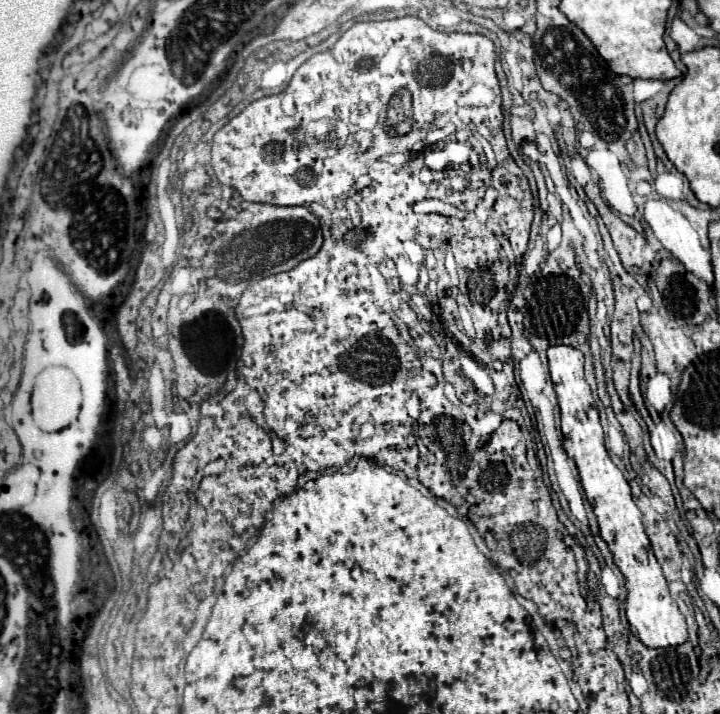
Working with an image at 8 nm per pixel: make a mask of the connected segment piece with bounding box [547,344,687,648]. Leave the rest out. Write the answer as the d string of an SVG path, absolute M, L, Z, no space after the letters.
M561 344L561 346L549 346L547 358L549 358L549 372L555 384L555 394L561 410L563 448L579 468L585 496L599 520L601 538L607 542L615 558L615 564L625 576L625 586L629 592L625 600L625 612L627 612L629 626L633 632L637 632L639 640L647 648L679 646L687 640L685 616L679 612L677 602L671 598L667 590L667 580L651 550L649 538L641 522L641 510L631 498L631 488L623 472L609 458L609 452L605 448L599 410L591 396L591 388L583 378L583 354L577 348Z

